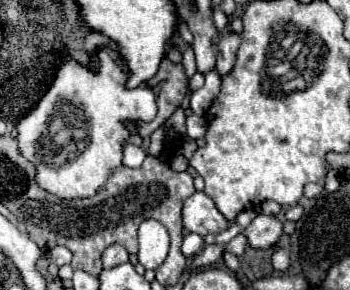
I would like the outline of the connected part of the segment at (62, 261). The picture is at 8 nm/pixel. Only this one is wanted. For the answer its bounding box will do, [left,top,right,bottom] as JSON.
[44,247,72,267]

